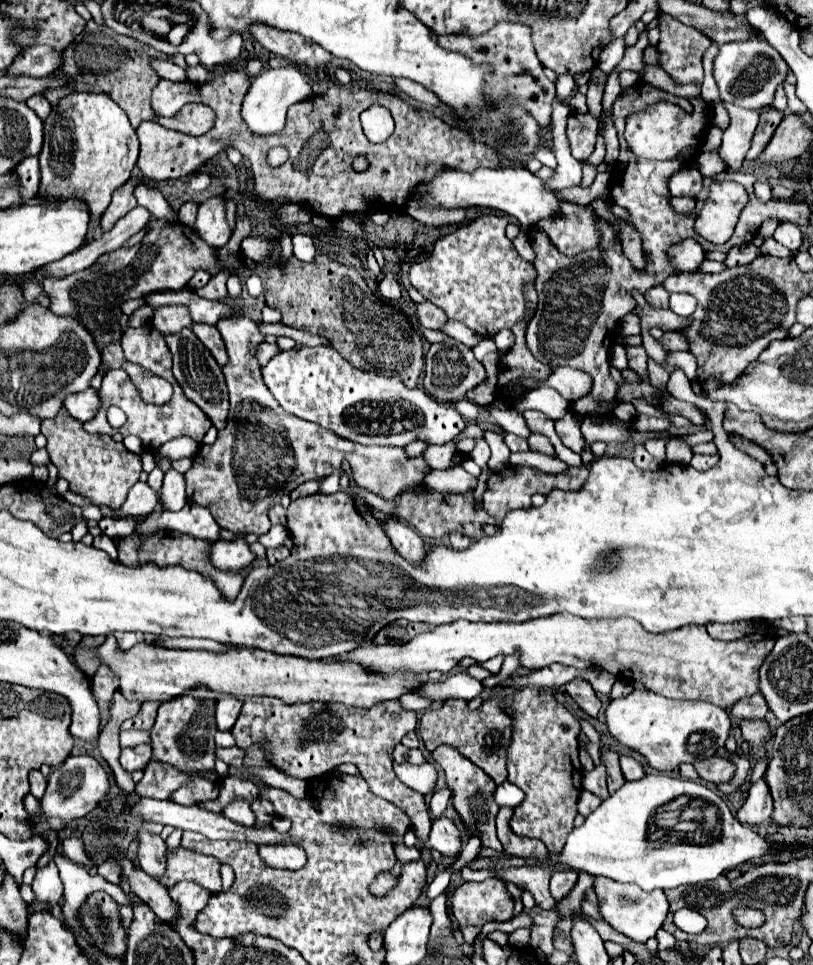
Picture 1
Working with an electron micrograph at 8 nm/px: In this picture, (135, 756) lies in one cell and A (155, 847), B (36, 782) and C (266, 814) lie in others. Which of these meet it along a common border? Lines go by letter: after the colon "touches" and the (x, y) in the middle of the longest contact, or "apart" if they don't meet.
A: apart
B: apart
C: apart

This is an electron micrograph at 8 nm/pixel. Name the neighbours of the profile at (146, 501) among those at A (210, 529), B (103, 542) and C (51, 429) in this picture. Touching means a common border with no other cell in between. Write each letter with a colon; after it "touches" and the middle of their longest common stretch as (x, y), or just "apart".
A: touches (145, 514)
B: apart
C: touches (127, 495)

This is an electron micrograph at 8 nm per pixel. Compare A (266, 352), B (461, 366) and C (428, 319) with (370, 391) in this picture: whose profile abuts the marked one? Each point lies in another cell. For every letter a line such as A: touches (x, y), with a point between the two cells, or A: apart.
A: touches (270, 359)
B: touches (432, 396)
C: apart

